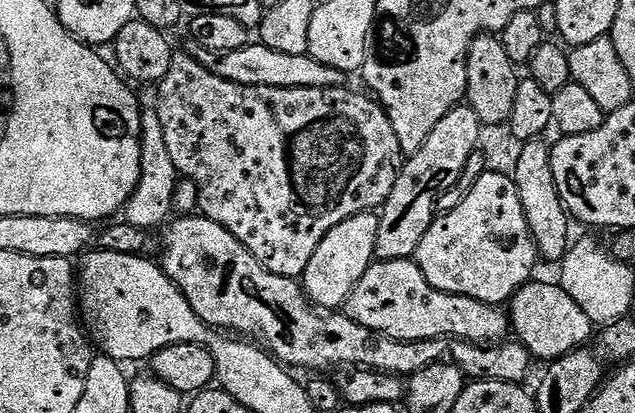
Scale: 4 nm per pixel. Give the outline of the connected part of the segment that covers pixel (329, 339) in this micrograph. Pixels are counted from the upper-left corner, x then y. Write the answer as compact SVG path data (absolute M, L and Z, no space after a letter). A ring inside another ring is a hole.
M202 215L177 217L162 230L162 233L164 232L163 241L161 237L161 249L163 245L161 268L169 280L187 296L189 305L193 307L193 311L204 324L218 327L223 331L234 331L239 335L260 333L264 341L262 344L284 366L294 367L296 370L315 369L311 371L327 371L330 365L335 365L334 367L366 367L377 369L381 373L410 375L429 367L434 361L450 359L467 379L526 382L527 372L531 369L533 358L530 350L518 339L504 339L498 343L466 341L461 337L398 341L384 333L374 333L371 329L361 327L361 323L349 319L347 314L342 311L320 311L307 300L302 284L296 278L282 277L269 271L267 266L262 261L258 261L228 229L221 227L213 219Z

